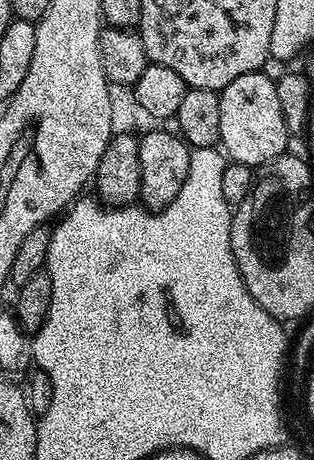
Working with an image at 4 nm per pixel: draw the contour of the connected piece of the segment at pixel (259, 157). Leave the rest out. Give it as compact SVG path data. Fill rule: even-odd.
M265 71L240 74L236 82L220 93L220 148L233 163L247 164L250 169L265 166L287 151L286 123L280 111L280 97L276 94L275 77Z

